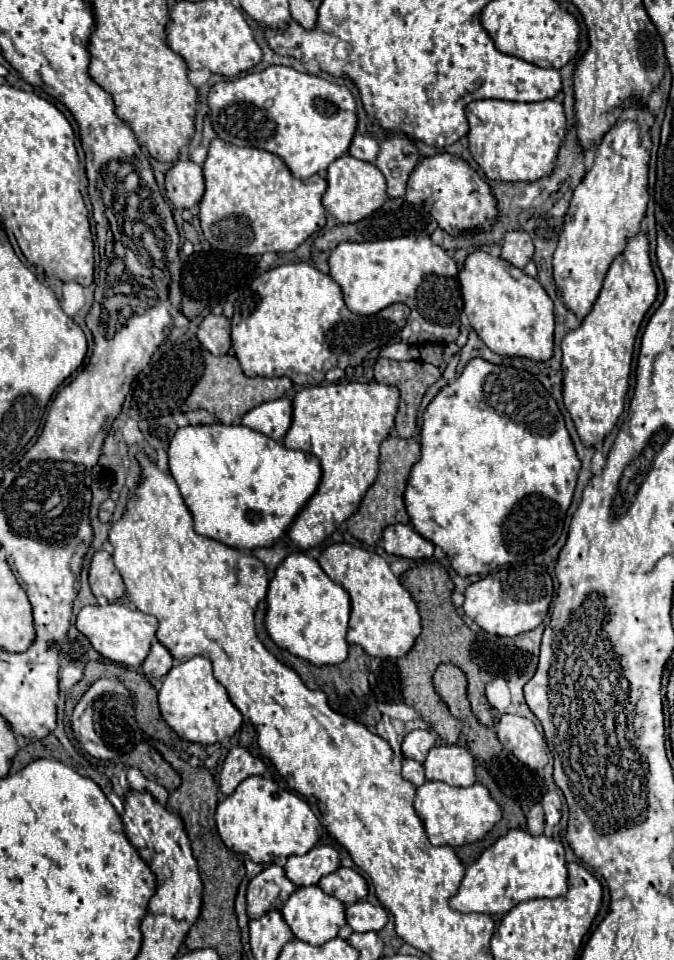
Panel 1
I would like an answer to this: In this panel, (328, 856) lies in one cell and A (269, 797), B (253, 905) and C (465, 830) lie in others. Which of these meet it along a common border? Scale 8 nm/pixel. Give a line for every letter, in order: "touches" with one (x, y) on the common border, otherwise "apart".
A: touches (301, 854)
B: touches (287, 877)
C: apart

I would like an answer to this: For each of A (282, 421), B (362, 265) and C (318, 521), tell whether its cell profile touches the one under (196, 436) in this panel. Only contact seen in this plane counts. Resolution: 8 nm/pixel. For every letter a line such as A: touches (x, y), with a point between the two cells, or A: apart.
A: touches (260, 432)
B: apart
C: touches (315, 489)

